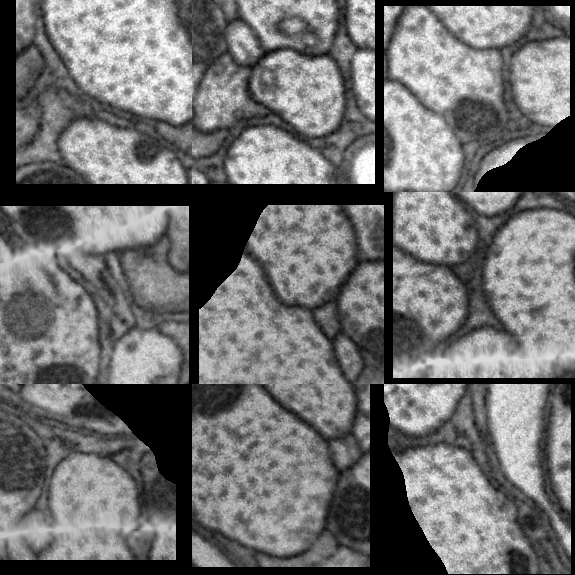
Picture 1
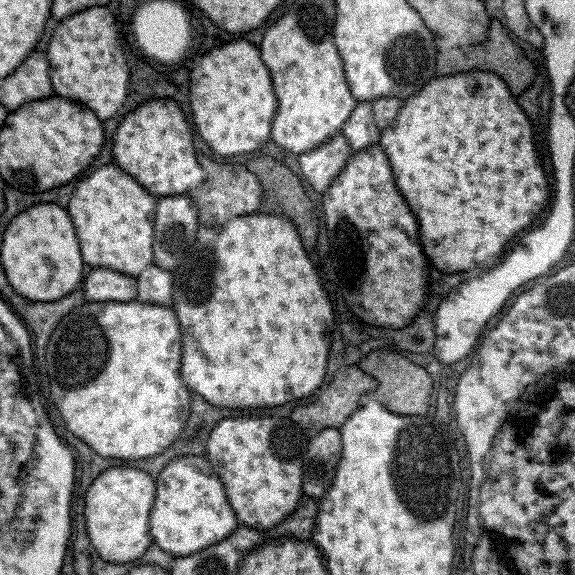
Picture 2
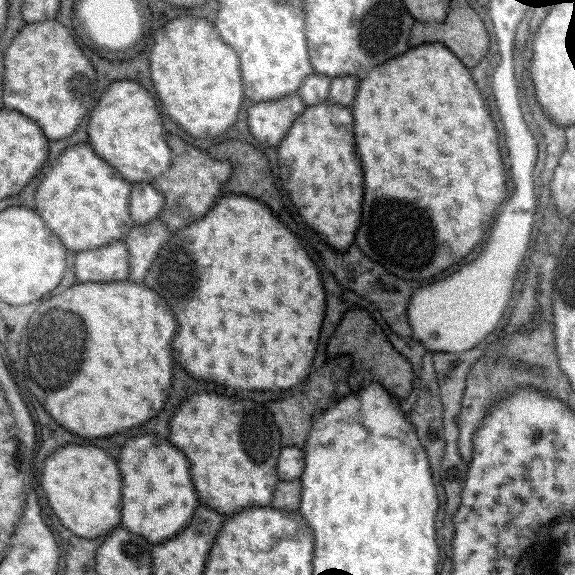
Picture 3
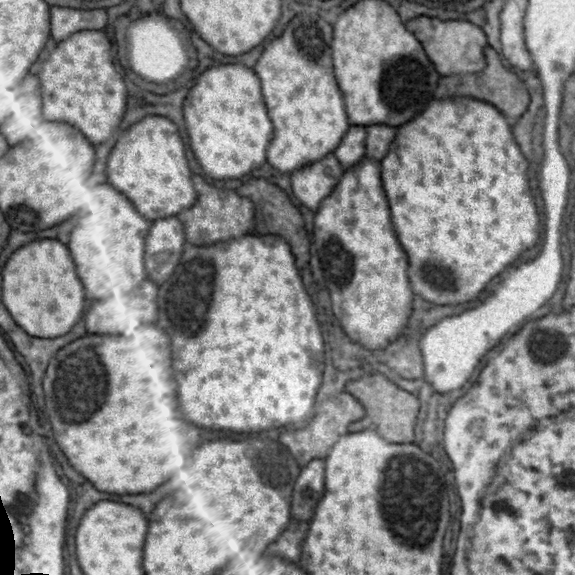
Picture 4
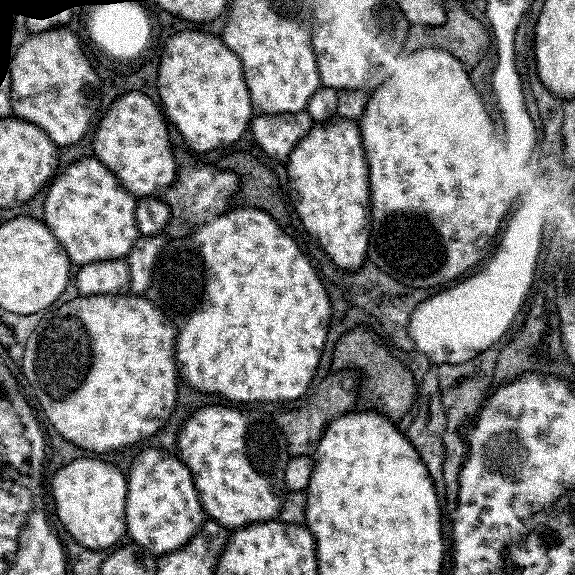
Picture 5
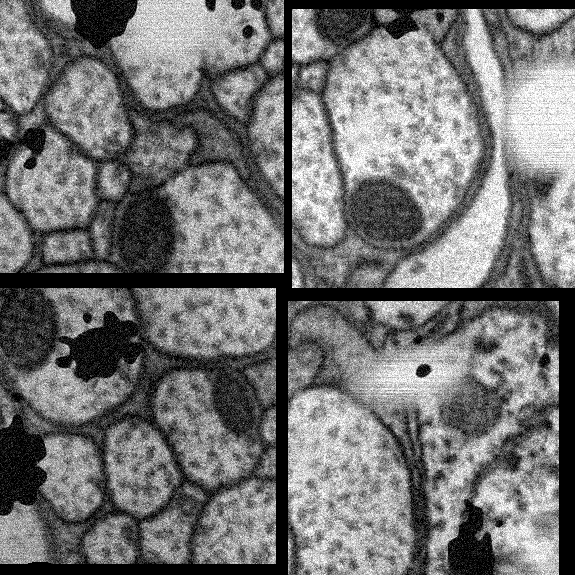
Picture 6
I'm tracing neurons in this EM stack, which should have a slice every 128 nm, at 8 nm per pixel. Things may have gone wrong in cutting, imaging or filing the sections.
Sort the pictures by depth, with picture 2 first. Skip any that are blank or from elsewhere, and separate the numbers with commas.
2, 4, 1, 6, 5, 3

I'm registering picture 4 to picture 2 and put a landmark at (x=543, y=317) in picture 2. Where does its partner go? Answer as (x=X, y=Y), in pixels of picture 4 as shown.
(x=534, y=353)

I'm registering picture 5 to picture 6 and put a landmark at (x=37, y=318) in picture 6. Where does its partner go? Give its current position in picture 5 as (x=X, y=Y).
(x=74, y=352)

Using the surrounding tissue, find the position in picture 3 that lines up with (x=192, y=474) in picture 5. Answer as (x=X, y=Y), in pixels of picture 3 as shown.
(x=187, y=469)

